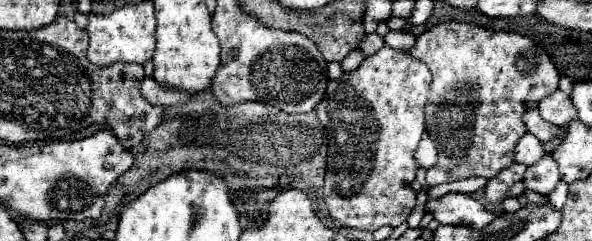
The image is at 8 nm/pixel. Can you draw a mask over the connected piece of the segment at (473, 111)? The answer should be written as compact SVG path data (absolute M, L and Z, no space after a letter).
M440 23L430 31L416 37L416 43L410 51L410 57L424 63L432 73L432 83L428 91L426 113L426 131L438 149L438 163L426 171L428 187L460 181L468 177L494 177L502 169L514 163L514 147L518 139L526 133L522 115L528 109L534 109L542 97L558 89L558 71L550 61L544 47L534 39L506 33L506 31L488 31L472 23Z

